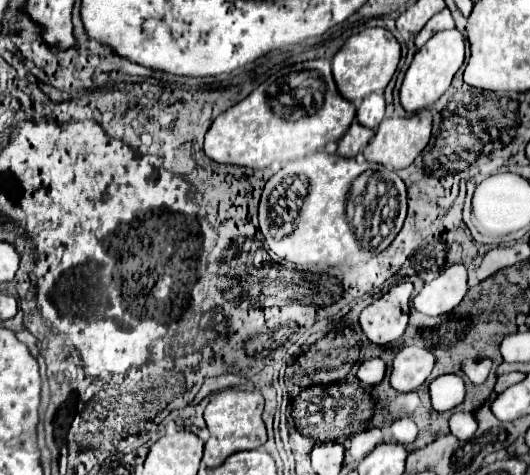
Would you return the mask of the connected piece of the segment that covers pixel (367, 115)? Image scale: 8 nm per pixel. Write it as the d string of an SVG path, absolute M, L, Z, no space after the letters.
M368 94L368 98L364 98L360 104L358 104L358 114L356 114L356 120L366 126L366 128L372 128L376 130L378 124L382 122L384 118L384 96L382 94Z

